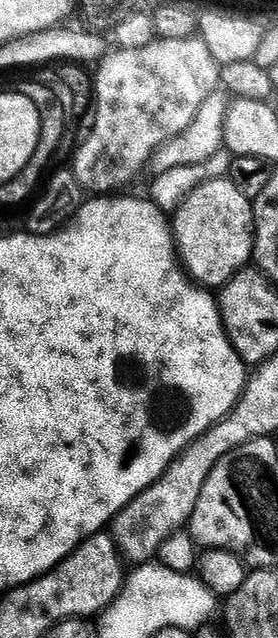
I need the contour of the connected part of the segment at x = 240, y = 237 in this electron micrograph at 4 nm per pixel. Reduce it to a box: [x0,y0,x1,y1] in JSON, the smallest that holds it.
[171,176,253,290]

